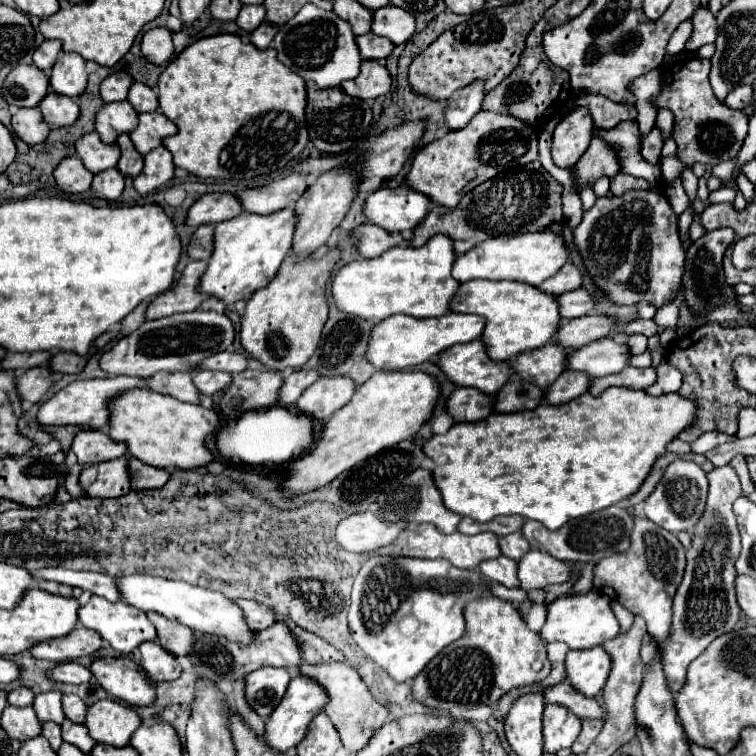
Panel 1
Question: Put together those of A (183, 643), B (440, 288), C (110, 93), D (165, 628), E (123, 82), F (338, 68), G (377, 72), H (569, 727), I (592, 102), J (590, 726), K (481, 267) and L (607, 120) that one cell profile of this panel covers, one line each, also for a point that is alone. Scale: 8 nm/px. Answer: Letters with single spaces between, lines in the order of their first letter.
A D
B
C E
F
G
H
I L
J
K

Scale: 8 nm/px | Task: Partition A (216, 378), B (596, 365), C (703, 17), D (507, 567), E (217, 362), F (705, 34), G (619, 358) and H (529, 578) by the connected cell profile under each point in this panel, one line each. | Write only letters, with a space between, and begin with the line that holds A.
A
B G
C F
D
E
H

